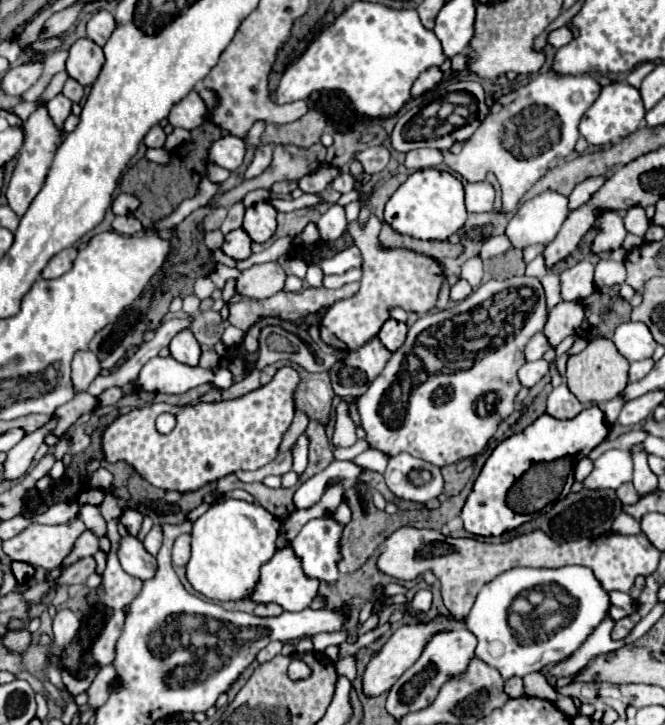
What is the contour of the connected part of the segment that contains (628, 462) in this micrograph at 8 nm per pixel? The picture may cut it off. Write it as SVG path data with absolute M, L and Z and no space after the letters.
M608 450L594 460L590 476L582 482L584 488L620 488L632 482L632 452L630 450Z

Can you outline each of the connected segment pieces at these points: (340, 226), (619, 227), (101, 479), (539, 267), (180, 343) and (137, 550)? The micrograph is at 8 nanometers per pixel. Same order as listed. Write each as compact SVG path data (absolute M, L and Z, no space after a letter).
M332 206L328 212L324 212L318 218L316 224L318 224L322 240L326 240L326 242L338 240L344 232L344 208L342 206Z
M602 210L596 216L596 238L592 244L594 252L608 252L622 246L622 240L626 236L626 228L618 212L614 210Z
M98 468L98 470L92 474L90 484L92 484L94 488L110 488L110 484L112 484L112 474L110 474L106 468Z
M542 254L536 256L536 258L526 266L525 274L527 276L534 276L534 278L542 278L542 276L546 274L546 266L544 266Z
M182 330L172 338L170 354L172 354L172 358L176 358L182 364L198 366L202 352L200 352L200 344L196 342L194 334L190 330Z
M122 536L118 540L118 560L122 564L122 568L140 578L140 580L148 580L152 578L154 570L156 570L156 558L154 556L148 556L148 552L144 550L142 542L134 536Z

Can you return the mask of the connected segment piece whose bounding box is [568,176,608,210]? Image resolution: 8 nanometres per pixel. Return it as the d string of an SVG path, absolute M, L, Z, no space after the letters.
M594 176L594 178L588 178L588 180L584 180L584 182L580 182L574 190L572 190L572 194L568 196L570 198L570 210L576 210L576 208L580 208L580 206L584 206L590 198L592 198L592 194L606 182L606 178L608 176Z

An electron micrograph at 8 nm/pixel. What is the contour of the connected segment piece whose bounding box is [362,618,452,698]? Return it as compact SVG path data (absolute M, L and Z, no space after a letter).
M436 618L436 620L432 620L430 624L418 622L418 624L406 624L406 626L398 628L398 630L386 640L386 644L380 648L380 652L376 652L376 654L370 658L370 662L368 662L366 670L364 670L364 676L362 676L362 692L364 692L368 698L376 698L376 696L388 692L388 690L394 686L394 682L418 660L420 650L424 648L424 644L428 642L428 638L432 638L432 634L436 634L436 632L440 632L440 630L448 630L450 626L452 626L452 620L448 620L448 618Z

